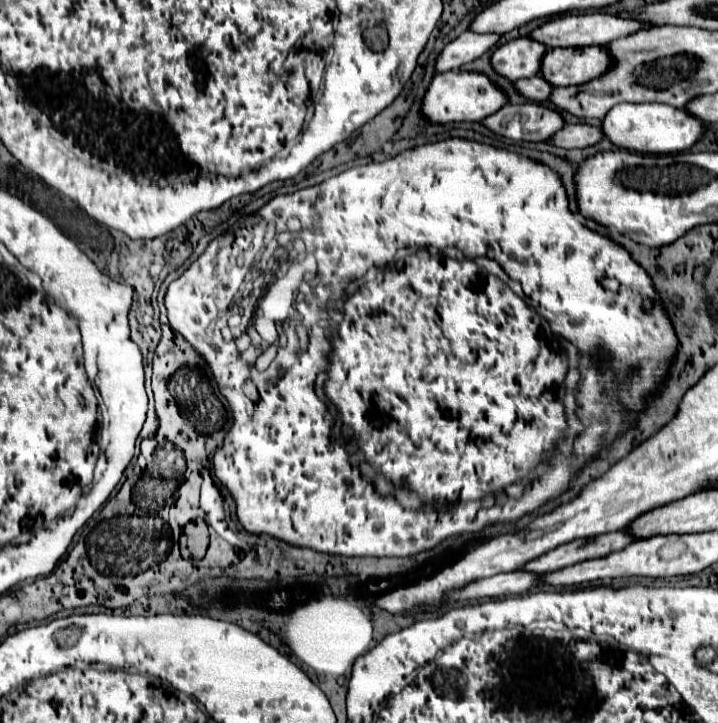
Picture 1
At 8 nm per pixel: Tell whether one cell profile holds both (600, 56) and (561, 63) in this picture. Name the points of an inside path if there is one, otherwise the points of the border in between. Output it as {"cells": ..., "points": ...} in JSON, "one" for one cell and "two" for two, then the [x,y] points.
{"cells":"one","points":[[580,60]]}

